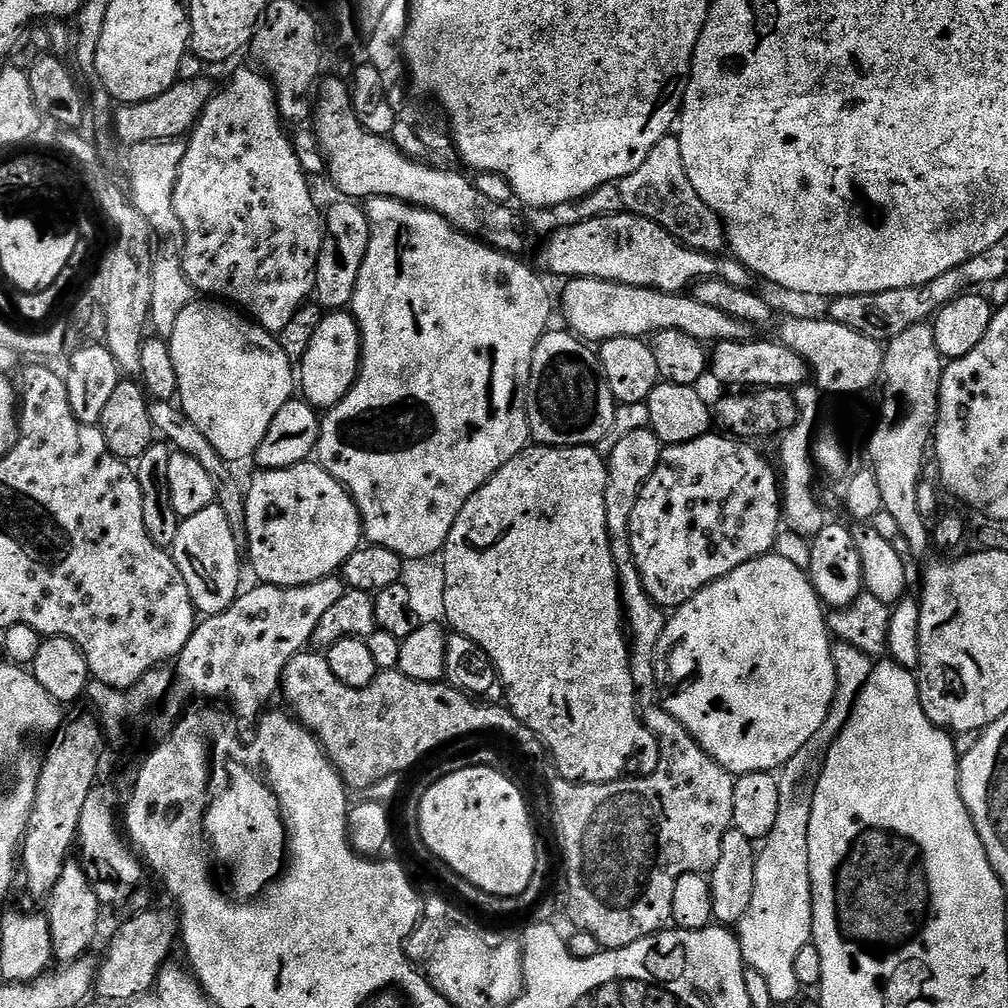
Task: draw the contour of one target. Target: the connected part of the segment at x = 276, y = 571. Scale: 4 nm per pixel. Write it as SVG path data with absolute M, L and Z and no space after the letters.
M305 462L282 470L260 470L243 493L246 516L246 549L252 572L261 584L293 588L313 584L339 573L346 558L362 544L362 525L356 503L344 487L319 463Z

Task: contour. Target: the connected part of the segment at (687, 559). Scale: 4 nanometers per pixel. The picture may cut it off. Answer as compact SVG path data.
M709 434L699 436L685 444L673 444L665 447L660 454L660 461L654 470L654 474L650 474L639 489L636 504L632 507L630 514L630 522L628 523L628 546L632 549L632 562L636 565L642 586L646 590L646 594L655 604L660 605L665 610L675 610L681 608L690 598L694 598L694 594L698 594L707 584L713 584L718 578L722 578L726 574L730 574L734 570L738 570L738 566L742 566L751 560L757 560L759 556L769 555L773 551L772 548L776 544L776 535L779 534L780 528L782 532L782 489L778 479L778 472L775 467L768 465L768 460L760 452L755 452L751 448L751 443L745 442L743 439L733 438L731 435L715 436Z

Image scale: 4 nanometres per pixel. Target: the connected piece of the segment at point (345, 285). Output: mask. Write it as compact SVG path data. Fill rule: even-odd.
M338 200L322 218L319 254L315 260L312 280L312 298L323 311L345 309L352 300L357 284L358 270L369 246L368 215L361 205L350 200Z

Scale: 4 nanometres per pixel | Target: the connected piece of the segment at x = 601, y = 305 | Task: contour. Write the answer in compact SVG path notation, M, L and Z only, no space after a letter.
M572 278L565 284L568 285L560 300L564 320L569 324L565 325L584 342L603 342L623 336L648 338L662 330L682 330L682 334L690 334L690 338L705 346L721 340L750 340L754 336L753 325L730 318L722 314L722 310L714 310L714 306L702 306L702 302L688 294L656 292L652 288L635 288L590 278Z

